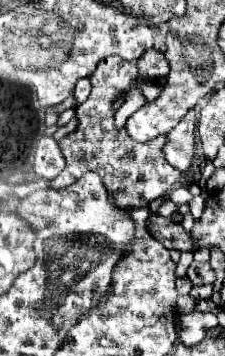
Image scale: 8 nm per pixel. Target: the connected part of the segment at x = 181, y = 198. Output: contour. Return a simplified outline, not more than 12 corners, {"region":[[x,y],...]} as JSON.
{"region":[[187,188],[169,192],[169,200],[177,206],[189,204],[191,192]]}

